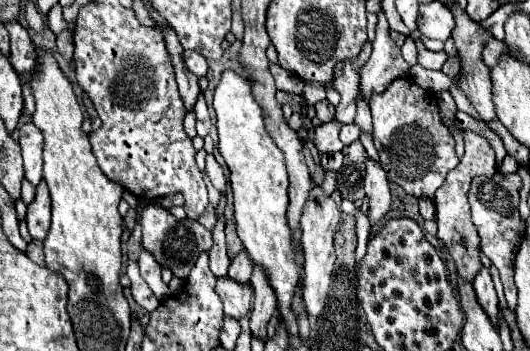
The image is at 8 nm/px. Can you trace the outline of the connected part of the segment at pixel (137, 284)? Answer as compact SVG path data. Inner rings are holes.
M130 261L130 263L128 263L126 275L128 275L130 281L132 281L130 291L132 291L134 301L136 301L140 307L144 307L146 311L154 311L154 309L160 305L160 301L152 295L150 287L148 287L148 285L144 283L144 279L140 277L140 273L138 273L138 263L136 263L136 261Z

